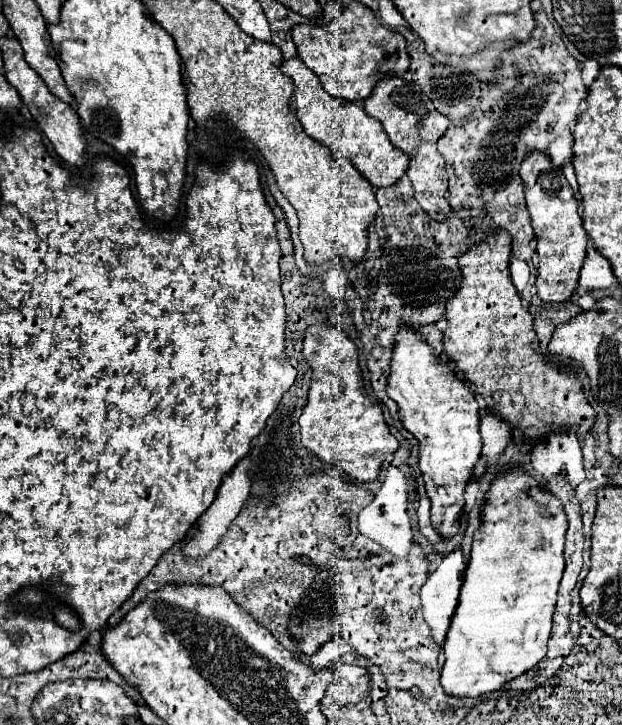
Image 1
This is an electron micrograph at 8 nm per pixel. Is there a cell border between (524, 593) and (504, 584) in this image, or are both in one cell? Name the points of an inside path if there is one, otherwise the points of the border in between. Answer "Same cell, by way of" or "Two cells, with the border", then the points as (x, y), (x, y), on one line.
Same cell, by way of (514, 587)

